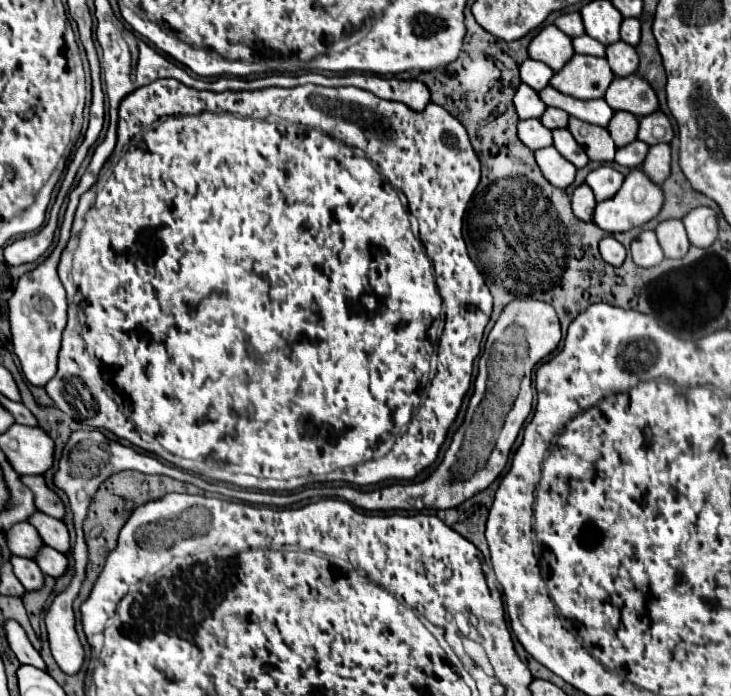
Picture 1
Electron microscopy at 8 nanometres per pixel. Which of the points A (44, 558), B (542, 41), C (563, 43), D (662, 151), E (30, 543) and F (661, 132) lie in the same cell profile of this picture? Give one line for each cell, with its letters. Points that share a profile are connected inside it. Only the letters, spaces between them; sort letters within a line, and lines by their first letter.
A
B C
D
E
F

